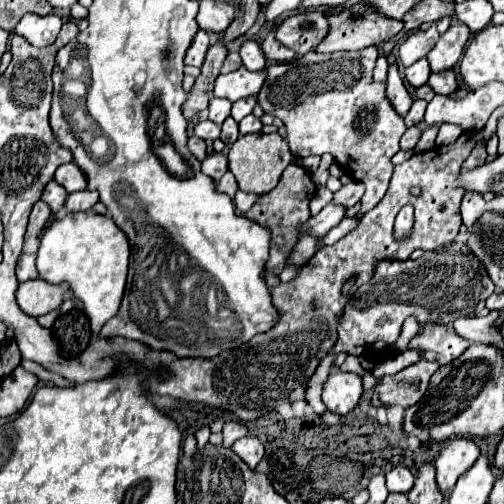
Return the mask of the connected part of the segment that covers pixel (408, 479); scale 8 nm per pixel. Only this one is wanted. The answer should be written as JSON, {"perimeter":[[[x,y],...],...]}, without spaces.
{"perimeter":[[[395,466],[391,472],[387,472],[387,488],[389,492],[403,492],[407,494],[413,486],[413,474],[407,466]]]}

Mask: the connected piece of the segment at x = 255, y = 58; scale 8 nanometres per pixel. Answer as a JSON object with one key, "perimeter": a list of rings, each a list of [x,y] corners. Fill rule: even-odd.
{"perimeter":[[[247,40],[241,50],[239,50],[239,56],[241,56],[241,62],[247,70],[263,70],[265,68],[265,56],[261,52],[261,46],[253,40]]]}

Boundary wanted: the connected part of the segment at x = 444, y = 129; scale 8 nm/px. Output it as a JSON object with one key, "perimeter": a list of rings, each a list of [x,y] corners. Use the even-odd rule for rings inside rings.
{"perimeter":[[[443,123],[440,128],[436,138],[436,146],[447,146],[449,144],[455,143],[457,138],[461,136],[463,130],[452,123]]]}

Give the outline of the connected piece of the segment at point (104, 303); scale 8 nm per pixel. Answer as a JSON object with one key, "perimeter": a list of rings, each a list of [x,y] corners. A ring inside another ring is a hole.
{"perimeter":[[[67,212],[63,218],[51,220],[41,236],[37,250],[39,278],[49,284],[69,282],[77,300],[83,302],[89,318],[91,334],[97,336],[103,324],[117,312],[125,290],[129,268],[129,242],[109,214]]]}

